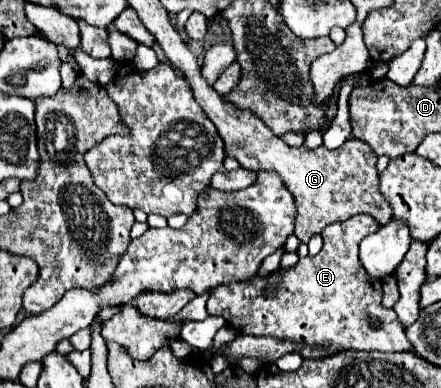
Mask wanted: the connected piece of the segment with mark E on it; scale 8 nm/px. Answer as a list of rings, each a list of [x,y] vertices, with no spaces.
[[[357,214],[341,224],[331,224],[321,232],[323,248],[319,254],[303,256],[295,266],[279,268],[267,276],[253,276],[247,282],[231,282],[213,288],[207,300],[207,312],[211,316],[225,318],[237,334],[279,338],[295,344],[325,348],[331,354],[337,354],[341,350],[407,352],[411,350],[411,344],[405,336],[405,328],[397,320],[395,310],[385,308],[381,304],[383,294],[373,288],[371,278],[367,276],[363,264],[359,262],[359,242],[379,228],[381,228],[379,222],[375,222],[367,214]]]

